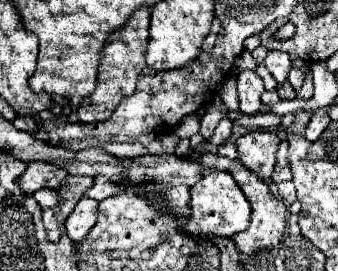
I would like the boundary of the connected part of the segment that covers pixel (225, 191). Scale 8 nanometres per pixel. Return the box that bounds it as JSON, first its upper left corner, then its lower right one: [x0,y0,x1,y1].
[184,168,252,238]

